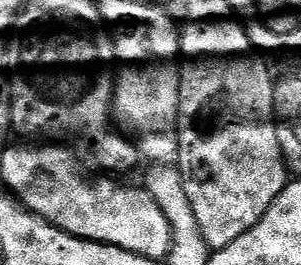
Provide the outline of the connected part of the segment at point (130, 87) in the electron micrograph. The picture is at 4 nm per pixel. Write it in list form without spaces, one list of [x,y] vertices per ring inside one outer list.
[[[133,65],[130,69],[121,69],[119,80],[113,98],[113,108],[115,117],[120,124],[124,126],[130,134],[138,133],[141,136],[139,140],[139,153],[142,158],[149,161],[158,161],[158,166],[165,167],[168,163],[177,160],[177,135],[179,128],[179,118],[177,116],[177,103],[181,99],[181,90],[179,88],[179,77],[176,72],[172,73],[169,69],[156,69],[153,65]]]

